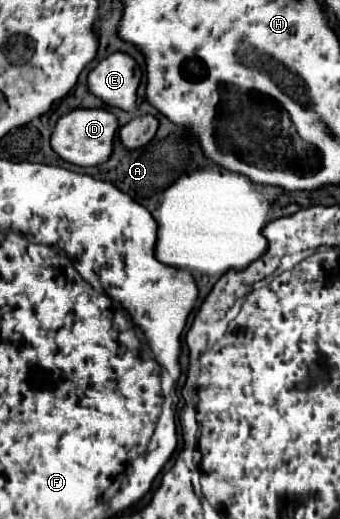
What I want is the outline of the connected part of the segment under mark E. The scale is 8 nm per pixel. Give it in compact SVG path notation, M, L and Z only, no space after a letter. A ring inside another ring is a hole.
M113 53L89 73L89 91L107 105L133 111L141 85L141 71L137 75L137 67L139 65L131 55Z

